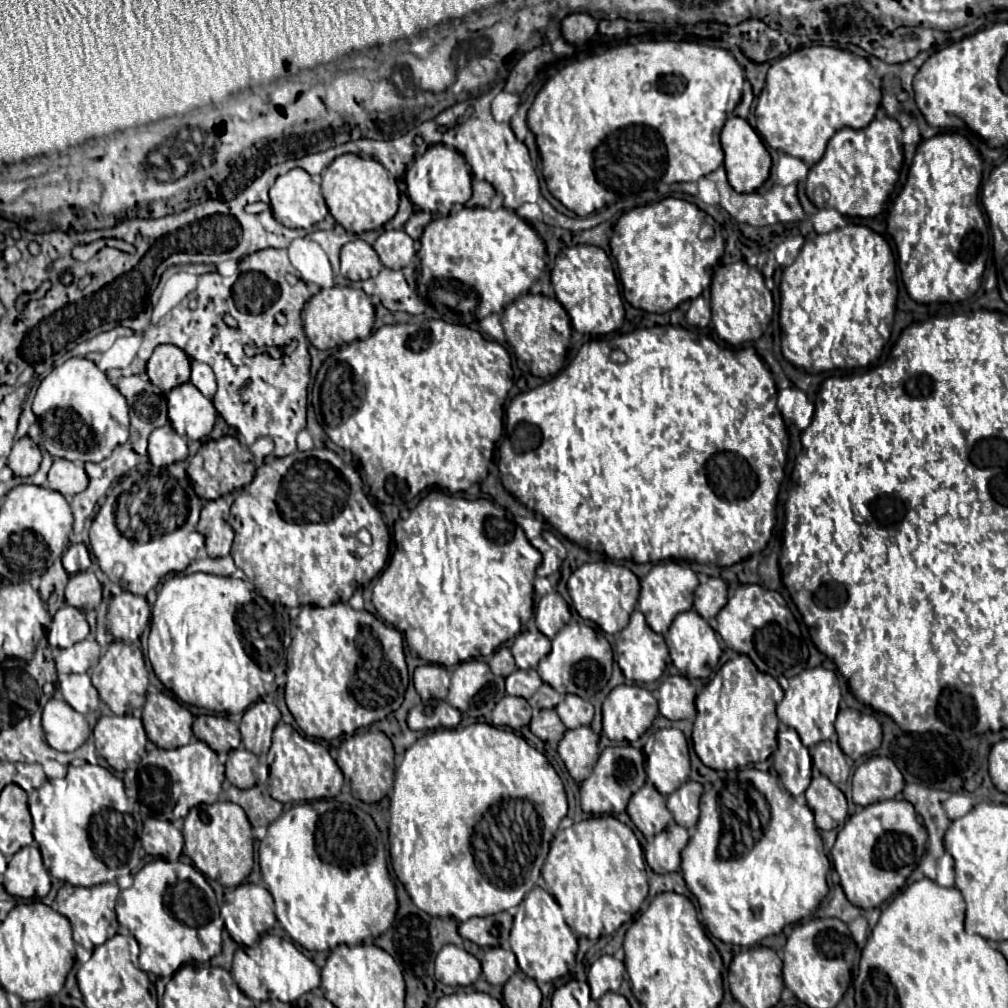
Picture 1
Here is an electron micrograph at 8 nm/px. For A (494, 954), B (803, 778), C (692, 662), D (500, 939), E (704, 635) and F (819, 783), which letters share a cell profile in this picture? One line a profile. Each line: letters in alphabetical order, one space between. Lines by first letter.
A
B
C E
D
F

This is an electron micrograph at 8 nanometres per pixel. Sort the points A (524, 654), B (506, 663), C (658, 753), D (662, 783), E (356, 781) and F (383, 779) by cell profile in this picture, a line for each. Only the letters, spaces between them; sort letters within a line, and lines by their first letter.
A
B
C D
E F

